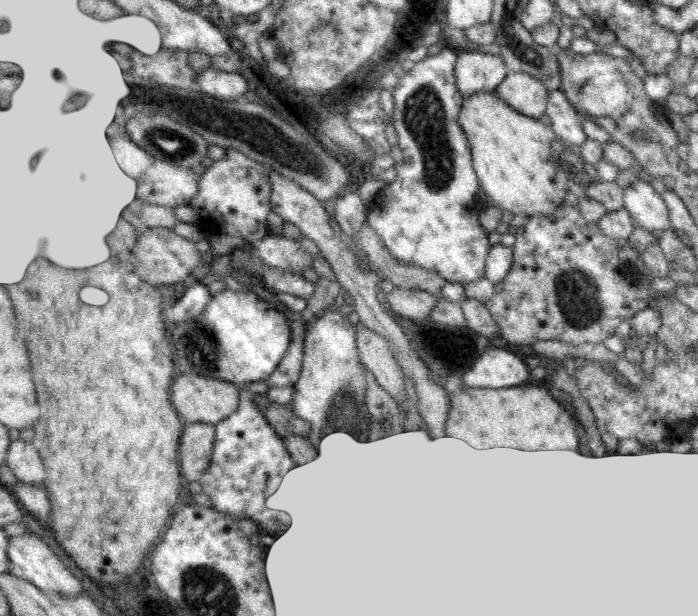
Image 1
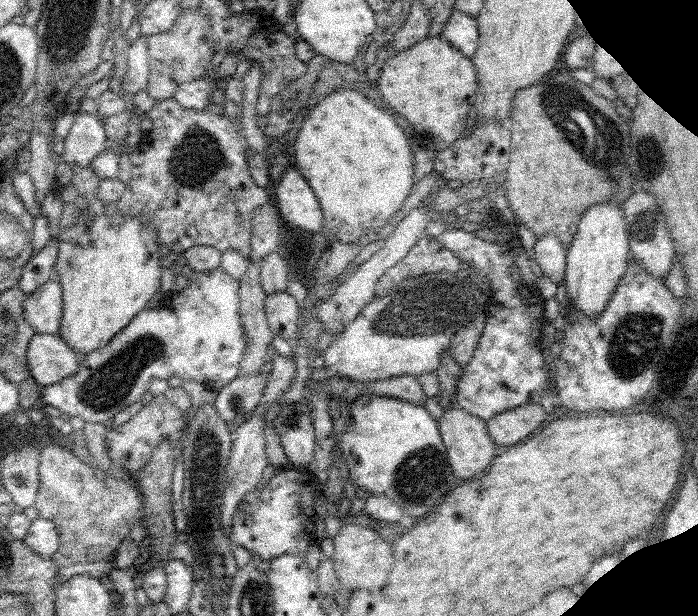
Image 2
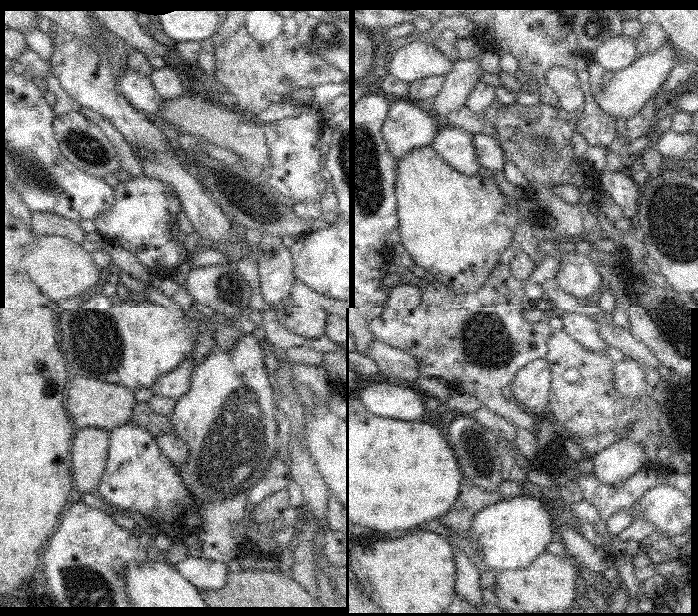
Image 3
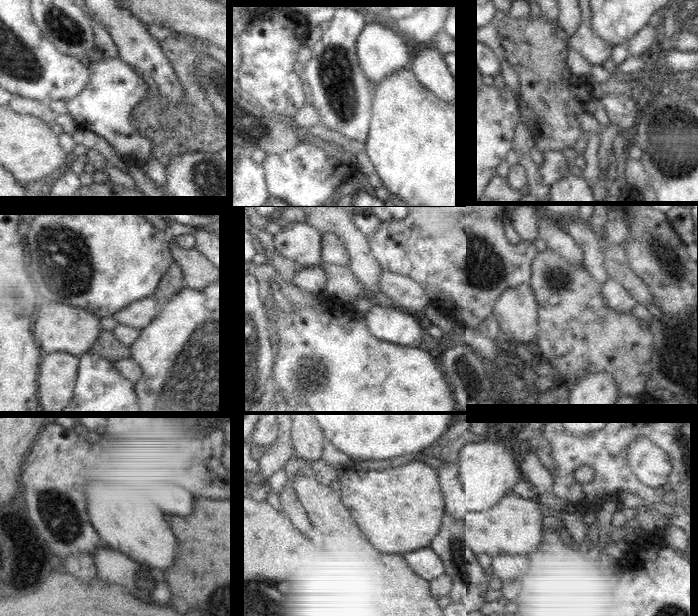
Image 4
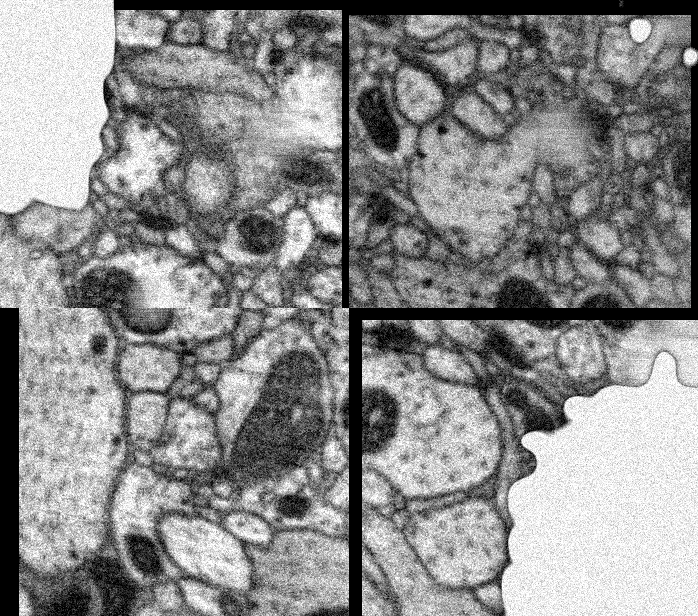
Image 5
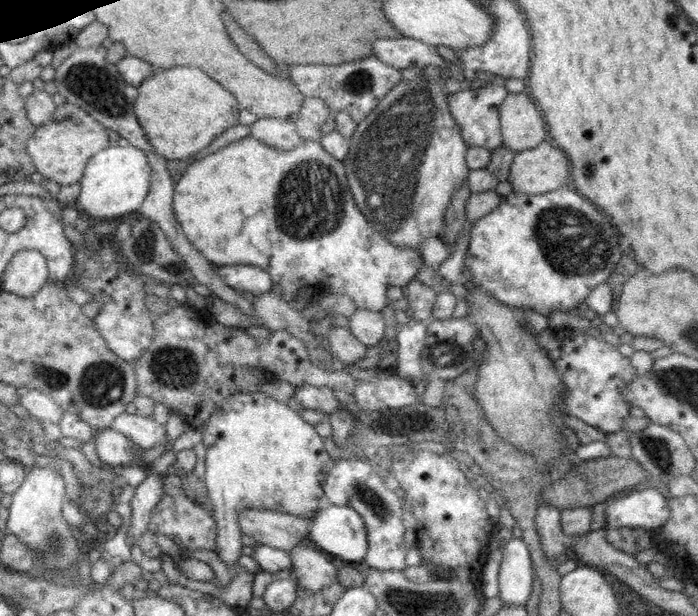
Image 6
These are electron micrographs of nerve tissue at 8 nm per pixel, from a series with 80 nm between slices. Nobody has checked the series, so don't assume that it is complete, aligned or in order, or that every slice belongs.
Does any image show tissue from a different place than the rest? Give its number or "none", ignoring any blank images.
none

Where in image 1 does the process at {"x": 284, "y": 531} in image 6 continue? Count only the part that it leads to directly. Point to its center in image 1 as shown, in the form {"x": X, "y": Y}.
{"x": 527, "y": 95}

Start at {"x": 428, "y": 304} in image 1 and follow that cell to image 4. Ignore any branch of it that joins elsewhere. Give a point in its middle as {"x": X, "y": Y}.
{"x": 300, "y": 242}

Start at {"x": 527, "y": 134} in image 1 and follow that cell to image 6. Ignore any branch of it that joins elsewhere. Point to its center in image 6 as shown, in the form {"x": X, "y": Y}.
{"x": 261, "y": 453}

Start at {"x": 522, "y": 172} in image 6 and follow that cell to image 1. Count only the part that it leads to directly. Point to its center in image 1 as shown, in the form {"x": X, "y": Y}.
{"x": 197, "y": 399}

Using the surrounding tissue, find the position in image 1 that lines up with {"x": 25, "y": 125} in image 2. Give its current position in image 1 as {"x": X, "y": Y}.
{"x": 694, "y": 166}

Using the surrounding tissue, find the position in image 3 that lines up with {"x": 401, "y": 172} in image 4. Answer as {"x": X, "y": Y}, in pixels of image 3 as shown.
{"x": 430, "y": 255}

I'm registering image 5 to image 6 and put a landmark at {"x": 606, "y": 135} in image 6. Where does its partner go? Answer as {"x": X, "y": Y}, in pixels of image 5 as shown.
{"x": 70, "y": 382}

